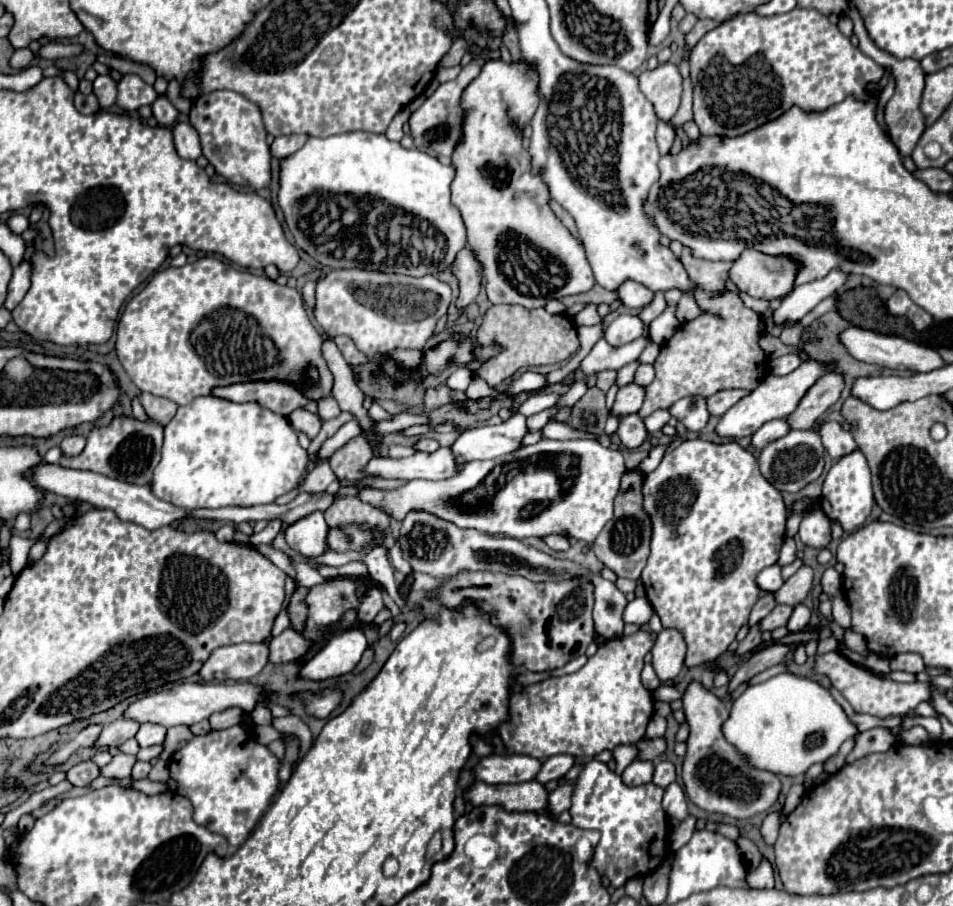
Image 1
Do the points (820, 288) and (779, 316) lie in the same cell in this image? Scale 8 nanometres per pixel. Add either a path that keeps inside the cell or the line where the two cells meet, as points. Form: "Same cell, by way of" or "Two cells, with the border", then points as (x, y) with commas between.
Same cell, by way of (801, 300)

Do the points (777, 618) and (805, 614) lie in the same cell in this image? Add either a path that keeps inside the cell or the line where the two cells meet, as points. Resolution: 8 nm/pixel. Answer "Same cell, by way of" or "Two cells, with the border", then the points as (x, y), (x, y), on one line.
Two cells, with the border (786, 626), (789, 622), (789, 619), (791, 618), (791, 615), (793, 614), (794, 608)

